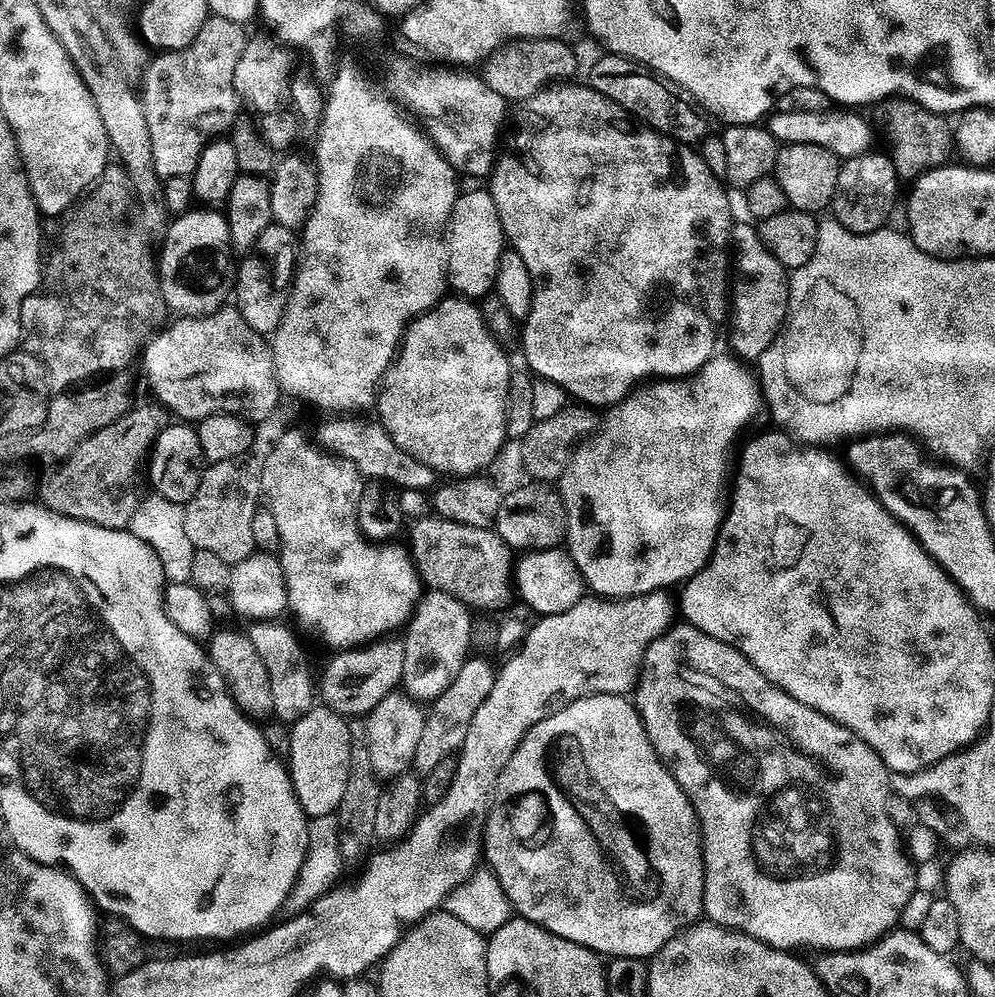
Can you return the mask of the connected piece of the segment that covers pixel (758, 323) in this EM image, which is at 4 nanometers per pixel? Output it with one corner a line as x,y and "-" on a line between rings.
733,223
731,243
740,253
734,256
734,279
730,284
730,324
732,344
736,348
769,348
788,319
789,273
765,250
757,225

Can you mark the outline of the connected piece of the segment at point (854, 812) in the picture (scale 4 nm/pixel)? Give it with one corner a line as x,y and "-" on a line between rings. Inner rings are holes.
687,622
677,623
675,626
669,628
667,632
662,633
658,638
654,638
654,642
648,644
648,649
644,655
644,662
640,669
640,679
634,689
634,703
636,709
640,712
644,729
650,738
650,742
654,746
654,750
658,754
658,758
668,767
668,773
676,779
678,786
684,791
686,798
692,804
693,810
696,811
696,819
700,821
700,839
704,849
703,915
707,917
711,923
720,924
724,928
732,928
735,932
750,934
762,942
766,942
771,948
783,948
785,950
820,948
819,951
821,953
851,952
853,950
866,948
870,944
875,944
876,941
883,938
883,936
888,935
889,932
893,931
893,929
899,925
902,906
906,906
906,902
910,902
910,894
914,894
917,889
916,869
906,851
905,845
902,843
901,829
896,828
894,822
890,822
890,814
886,814
886,798
890,791
890,773
888,767
882,762
882,758
878,758
878,754
873,748
866,746
866,742
859,740
853,732
846,730
838,722
834,722
830,718
818,714
818,710
810,710
810,706
802,706
802,702
798,702
798,698
790,698
790,694
786,694
781,688
774,686
774,682
770,682
766,678
766,674
762,674
755,668
734,646
730,646
726,642
722,642
702,630
698,630
694,625

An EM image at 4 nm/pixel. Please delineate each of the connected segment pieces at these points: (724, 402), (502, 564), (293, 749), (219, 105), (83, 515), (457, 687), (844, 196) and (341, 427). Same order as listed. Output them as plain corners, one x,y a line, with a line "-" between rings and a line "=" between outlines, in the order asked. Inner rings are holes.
713,354
701,368
683,378
656,378
651,382
641,383
627,398
619,400
603,413
598,427
590,438
577,443
566,470
560,475
558,491
566,506
568,519
566,550
580,567
585,585
595,595
609,600
624,600
627,596
641,596
647,592
668,590
671,589
671,584
683,585
695,572
702,570
712,557
716,535
721,522
724,521
726,497
730,492
730,469
734,464
736,439
739,438
740,431
755,418
756,411
759,408
761,411
762,408
762,393
753,369
751,372
742,361
735,360
732,356
720,355
=
435,514
416,520
407,529
410,543
410,555
419,573
421,581
429,589
445,592
467,604
469,609
485,608
492,612
495,608
504,608
514,598
514,552
496,532
495,527
466,526
462,522
447,520
=
318,704
302,718
296,720
289,729
290,750
286,757
289,776
305,817
314,816
316,810
319,815
329,816
339,809
343,787
346,786
350,770
354,743
348,724
349,721
345,717
330,711
323,704
=
210,14
206,22
202,22
202,30
194,34
194,42
185,48
161,51
149,62
144,72
143,112
146,126
149,127
154,170
164,180
175,176
191,176
198,166
198,158
202,158
202,150
206,150
211,140
223,137
236,123
238,97
234,90
234,66
238,66
238,58
242,58
246,43
244,31
245,25
=
151,402
152,404
140,404
137,406
129,407
128,413
122,418
118,418
114,422
110,422
110,426
106,426
102,430
98,430
94,434
90,434
76,447
70,454
70,458
63,461
64,464
60,470
45,484
43,483
42,492
44,488
44,497
42,497
42,503
45,508
53,508
56,512
66,514
70,518
78,518
79,520
85,520
86,522
94,522
98,526
106,526
107,528
122,528
127,529
131,525
132,519
134,518
134,510
139,506
142,499
142,492
136,489
136,483
139,482
140,476
142,480
142,469
145,467
146,461
152,451
152,446
155,444
156,439
166,425
170,422
170,412
168,408
161,406
159,403
=
469,658
465,660
462,670
458,670
458,678
454,678
454,682
446,686
446,690
437,700
431,701
412,759
412,768
417,773
426,774
434,770
438,762
459,753
462,742
466,738
466,730
470,730
470,718
474,718
474,710
478,710
478,706
486,702
486,694
490,694
490,690
494,687
496,674
497,669
491,668
486,661
=
869,150
861,156
847,157
840,165
838,186
832,196
830,212
834,219
851,232
873,232
889,223
888,215
896,204
898,177
892,157
883,151
=
352,414
325,419
328,421
317,430
315,443
327,453
349,460
361,477
368,480
385,480
400,490
433,487
434,473
430,466
406,454
406,450
402,450
402,446
398,446
398,442
394,442
394,438
390,438
390,434
386,434
386,430
375,419
360,419
364,418
357,418

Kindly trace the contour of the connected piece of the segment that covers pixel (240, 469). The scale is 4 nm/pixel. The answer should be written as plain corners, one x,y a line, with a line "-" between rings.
252,458
218,460
205,467
200,473
194,498
184,505
186,535
190,537
193,548
210,550
218,554
222,562
231,565
242,562
242,558
256,551
253,519
256,509
262,504
260,469
261,465
257,461
255,464

